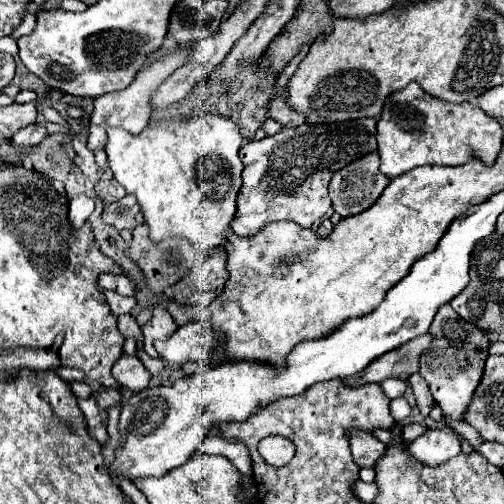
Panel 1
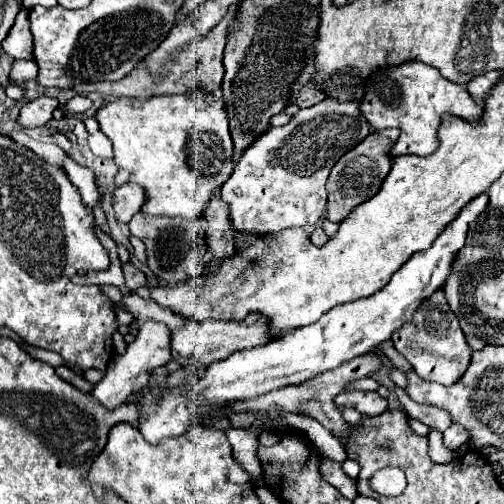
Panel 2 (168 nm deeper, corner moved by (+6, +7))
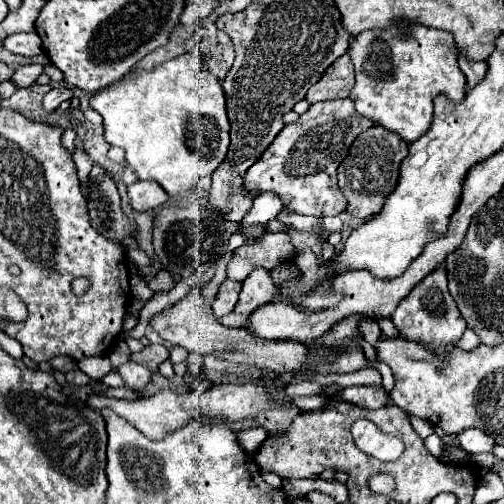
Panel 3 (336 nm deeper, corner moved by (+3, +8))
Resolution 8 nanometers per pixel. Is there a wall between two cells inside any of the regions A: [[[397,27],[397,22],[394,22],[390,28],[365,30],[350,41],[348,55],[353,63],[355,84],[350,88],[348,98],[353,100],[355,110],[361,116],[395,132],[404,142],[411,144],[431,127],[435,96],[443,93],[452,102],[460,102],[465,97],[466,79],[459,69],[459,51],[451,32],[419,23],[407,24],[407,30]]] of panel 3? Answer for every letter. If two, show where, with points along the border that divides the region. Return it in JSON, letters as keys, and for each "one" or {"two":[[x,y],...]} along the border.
{"A":"one"}

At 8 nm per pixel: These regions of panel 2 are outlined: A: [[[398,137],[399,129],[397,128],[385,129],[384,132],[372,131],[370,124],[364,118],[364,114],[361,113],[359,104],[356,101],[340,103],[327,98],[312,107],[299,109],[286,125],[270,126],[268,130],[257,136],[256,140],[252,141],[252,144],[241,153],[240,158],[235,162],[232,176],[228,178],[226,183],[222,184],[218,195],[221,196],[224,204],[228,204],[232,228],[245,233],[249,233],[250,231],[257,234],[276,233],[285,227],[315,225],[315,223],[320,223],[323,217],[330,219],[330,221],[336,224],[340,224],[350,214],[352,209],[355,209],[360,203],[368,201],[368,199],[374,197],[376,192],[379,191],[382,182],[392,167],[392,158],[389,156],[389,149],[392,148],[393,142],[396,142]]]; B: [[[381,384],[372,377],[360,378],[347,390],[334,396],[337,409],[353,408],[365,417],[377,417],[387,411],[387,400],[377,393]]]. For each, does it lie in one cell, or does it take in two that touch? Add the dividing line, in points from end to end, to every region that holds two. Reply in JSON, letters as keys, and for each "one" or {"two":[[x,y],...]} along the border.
{"A":{"two":[[372,131],[344,153],[331,167],[324,186],[326,192],[324,216]]},"B":{"two":[[347,390],[362,390],[376,391]]}}

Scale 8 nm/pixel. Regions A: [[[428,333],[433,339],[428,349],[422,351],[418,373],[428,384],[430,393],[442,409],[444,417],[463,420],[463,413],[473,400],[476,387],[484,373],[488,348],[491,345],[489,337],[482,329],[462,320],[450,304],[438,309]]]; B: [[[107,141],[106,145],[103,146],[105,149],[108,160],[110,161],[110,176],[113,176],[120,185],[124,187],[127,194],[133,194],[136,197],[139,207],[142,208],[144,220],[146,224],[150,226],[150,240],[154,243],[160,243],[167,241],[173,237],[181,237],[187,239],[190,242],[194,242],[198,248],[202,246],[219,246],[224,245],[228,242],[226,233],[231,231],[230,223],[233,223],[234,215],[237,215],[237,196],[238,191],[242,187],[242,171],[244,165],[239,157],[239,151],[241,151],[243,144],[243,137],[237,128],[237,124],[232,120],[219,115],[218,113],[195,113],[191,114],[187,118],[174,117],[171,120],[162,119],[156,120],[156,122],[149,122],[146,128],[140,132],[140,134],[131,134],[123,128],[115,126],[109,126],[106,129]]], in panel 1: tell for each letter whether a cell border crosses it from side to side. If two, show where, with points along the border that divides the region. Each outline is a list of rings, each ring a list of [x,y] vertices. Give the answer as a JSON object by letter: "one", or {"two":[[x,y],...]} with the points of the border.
{"A":"one","B":"one"}

